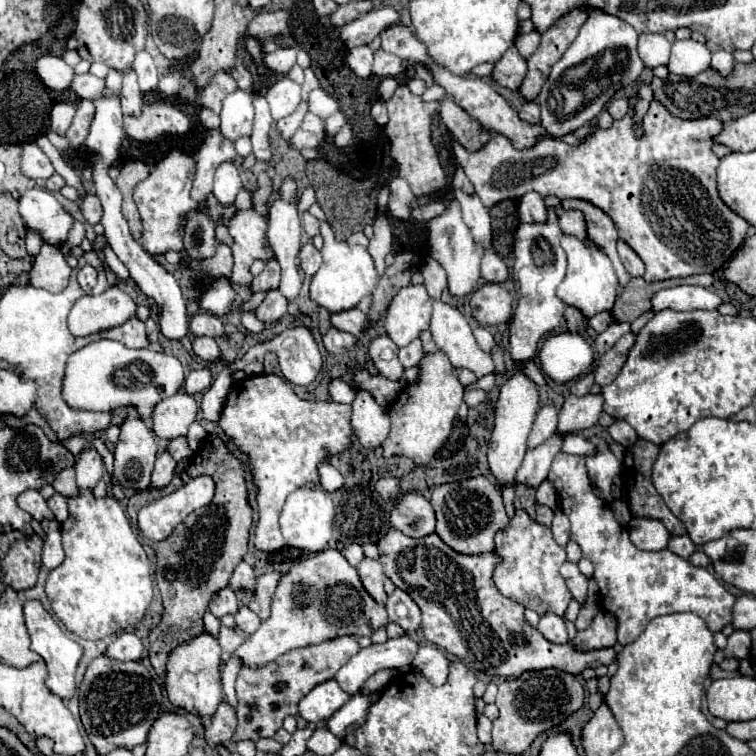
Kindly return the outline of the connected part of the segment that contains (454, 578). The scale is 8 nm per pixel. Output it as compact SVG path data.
M394 528L378 540L378 550L384 574L396 588L408 592L422 610L426 640L458 656L472 670L506 678L544 668L580 674L584 668L608 666L616 660L614 648L578 652L570 642L564 646L548 642L526 622L524 608L494 588L492 570L498 562L494 552L466 556L454 552L436 534L408 538Z

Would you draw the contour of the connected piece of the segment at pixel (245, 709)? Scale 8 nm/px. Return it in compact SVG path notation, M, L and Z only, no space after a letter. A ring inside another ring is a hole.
M340 636L316 646L296 648L276 658L264 668L242 668L236 678L238 724L232 742L272 738L286 716L298 716L298 702L318 684L336 676L342 664L346 664L360 650L356 638ZM240 721L240 724L239 724Z

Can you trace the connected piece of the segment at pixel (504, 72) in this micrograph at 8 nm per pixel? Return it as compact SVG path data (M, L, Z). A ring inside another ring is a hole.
M510 46L506 50L506 54L500 58L500 62L494 64L492 78L504 88L518 90L524 76L526 76L526 60L518 54L518 50L514 46Z

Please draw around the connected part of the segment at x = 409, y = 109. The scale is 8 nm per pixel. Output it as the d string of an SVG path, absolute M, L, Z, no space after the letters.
M402 84L396 88L394 96L386 104L388 104L390 120L384 126L384 132L392 144L392 158L398 164L398 176L410 184L414 196L432 194L444 188L446 174L444 174L436 148L430 142L430 120L438 112L440 102L422 102L420 96L414 96L408 90L408 86Z

